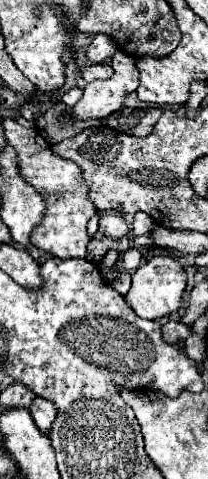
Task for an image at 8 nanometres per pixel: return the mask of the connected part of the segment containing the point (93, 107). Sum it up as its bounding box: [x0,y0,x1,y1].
[72,51,138,119]

